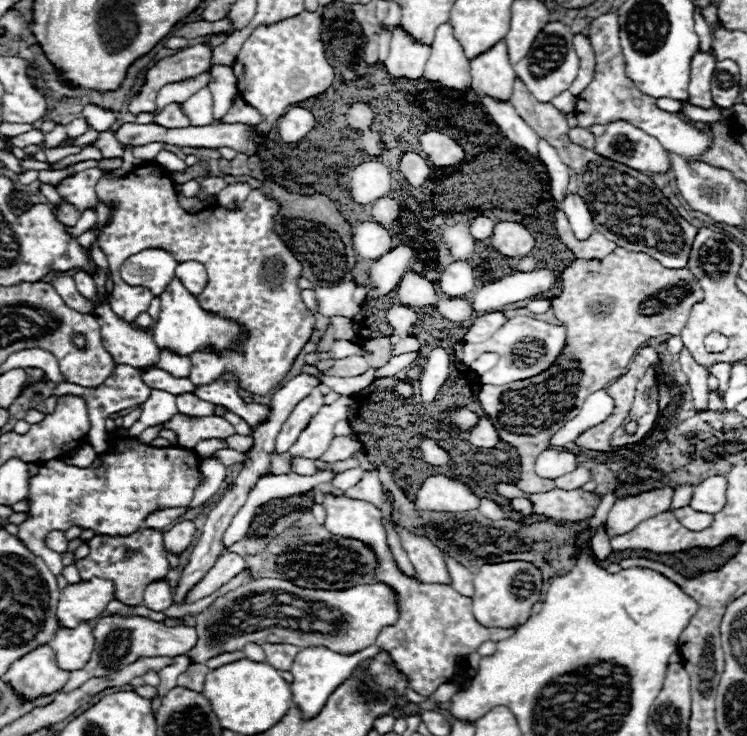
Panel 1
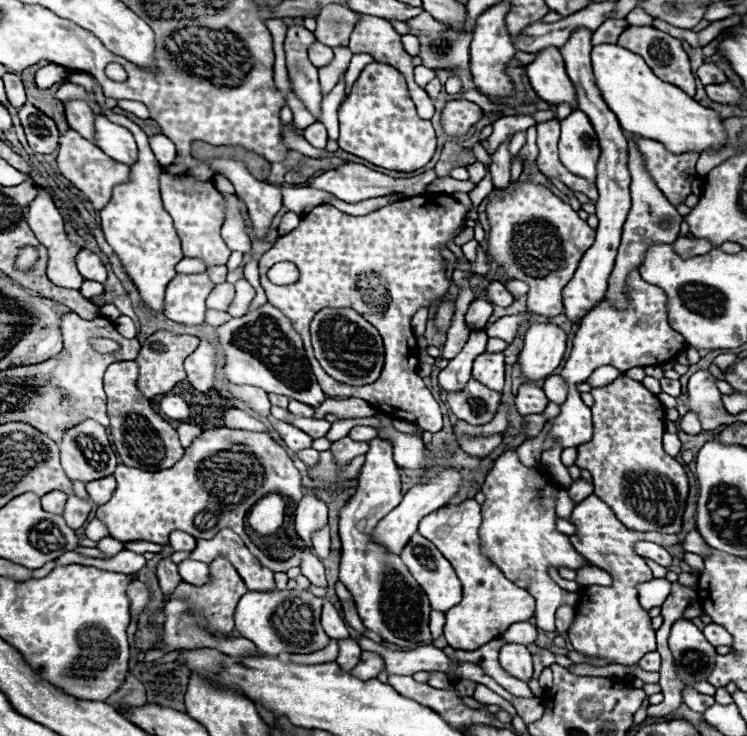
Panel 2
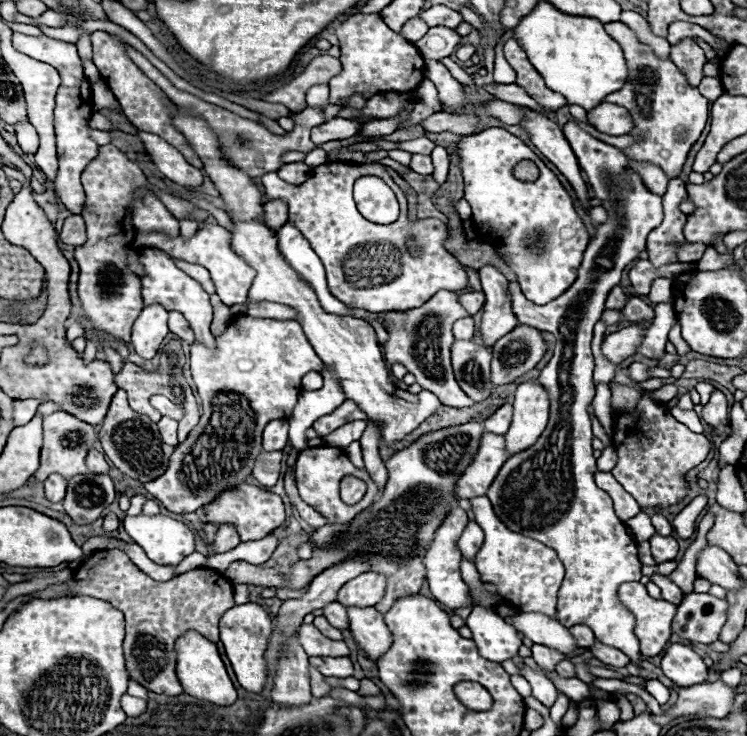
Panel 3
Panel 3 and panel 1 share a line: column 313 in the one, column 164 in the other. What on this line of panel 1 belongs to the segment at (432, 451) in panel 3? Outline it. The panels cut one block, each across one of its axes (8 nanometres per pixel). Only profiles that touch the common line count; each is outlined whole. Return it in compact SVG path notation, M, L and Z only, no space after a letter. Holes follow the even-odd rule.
M138 528L128 536L94 536L88 540L90 554L76 562L82 580L104 578L114 584L114 596L122 604L142 604L144 590L150 582L164 580L168 574L168 560L164 558L164 542L158 530Z

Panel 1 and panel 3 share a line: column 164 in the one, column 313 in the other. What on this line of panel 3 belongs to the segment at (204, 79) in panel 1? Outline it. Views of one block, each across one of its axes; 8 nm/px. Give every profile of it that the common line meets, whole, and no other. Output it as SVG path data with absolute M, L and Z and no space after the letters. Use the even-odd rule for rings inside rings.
M318 84L312 86L306 94L306 102L308 106L318 106L318 108L326 108L328 106L328 84Z

